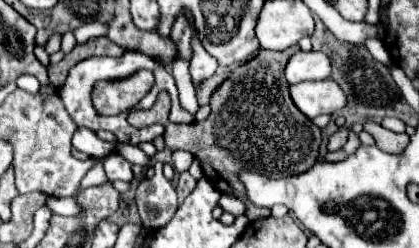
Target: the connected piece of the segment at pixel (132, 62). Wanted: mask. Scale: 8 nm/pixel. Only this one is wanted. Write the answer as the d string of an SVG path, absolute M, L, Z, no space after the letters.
M127 50L127 52L125 52L123 56L119 56L119 58L85 58L83 62L79 62L77 66L73 66L73 68L69 70L69 76L67 76L65 84L63 84L57 92L59 92L61 100L63 100L63 104L65 104L65 108L67 108L67 112L69 112L69 116L75 120L77 126L87 126L87 128L95 128L95 130L109 130L109 132L113 132L113 134L119 138L119 142L137 146L139 142L149 142L149 140L161 136L161 134L163 134L163 126L161 126L161 124L153 124L153 126L147 126L147 128L137 130L137 128L133 128L133 126L127 122L127 112L117 114L117 116L101 116L101 114L97 114L97 110L93 110L93 104L91 104L91 90L93 90L93 82L97 82L97 80L101 80L101 78L125 76L125 74L133 74L133 70L141 70L141 68L153 70L157 82L155 82L155 90L151 90L151 92L145 96L145 100L139 102L137 108L151 108L151 106L155 104L155 100L157 100L157 94L159 94L161 90L167 90L167 92L171 94L173 106L177 106L177 112L171 112L171 114L169 114L169 120L175 122L175 124L181 124L181 122L191 124L191 122L195 122L195 114L189 114L189 112L179 104L177 86L175 86L175 80L173 80L173 76L171 76L171 72L169 72L165 66L161 66L155 58L145 56L145 54L141 54L141 52L133 52L133 50Z

